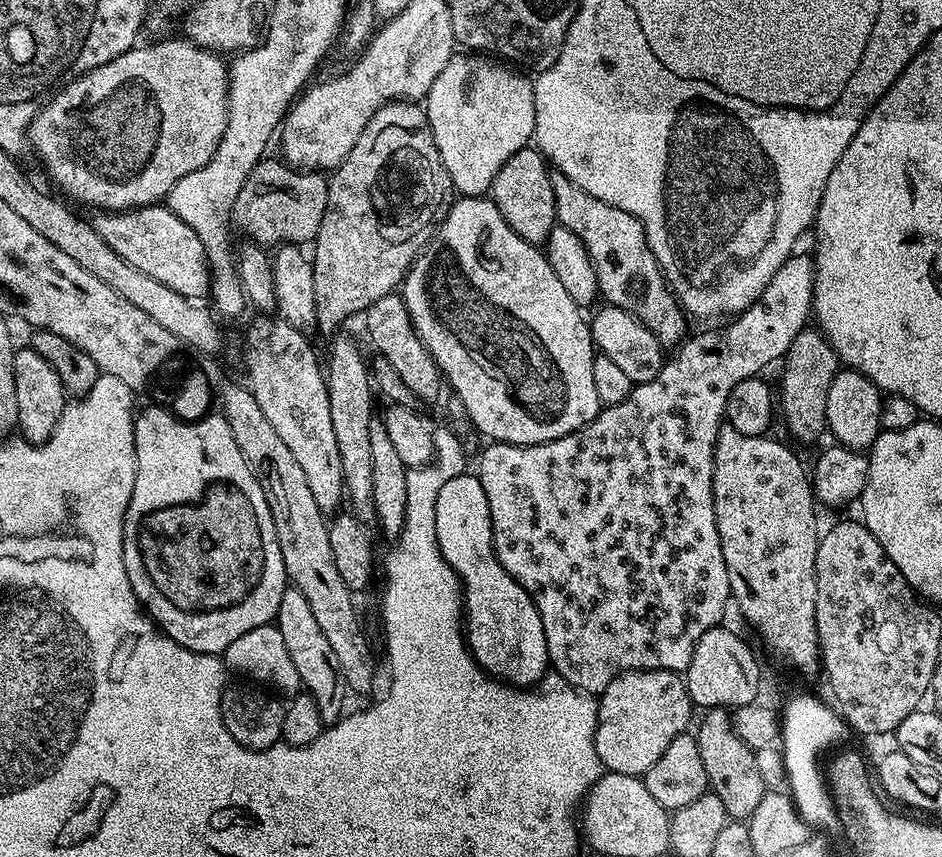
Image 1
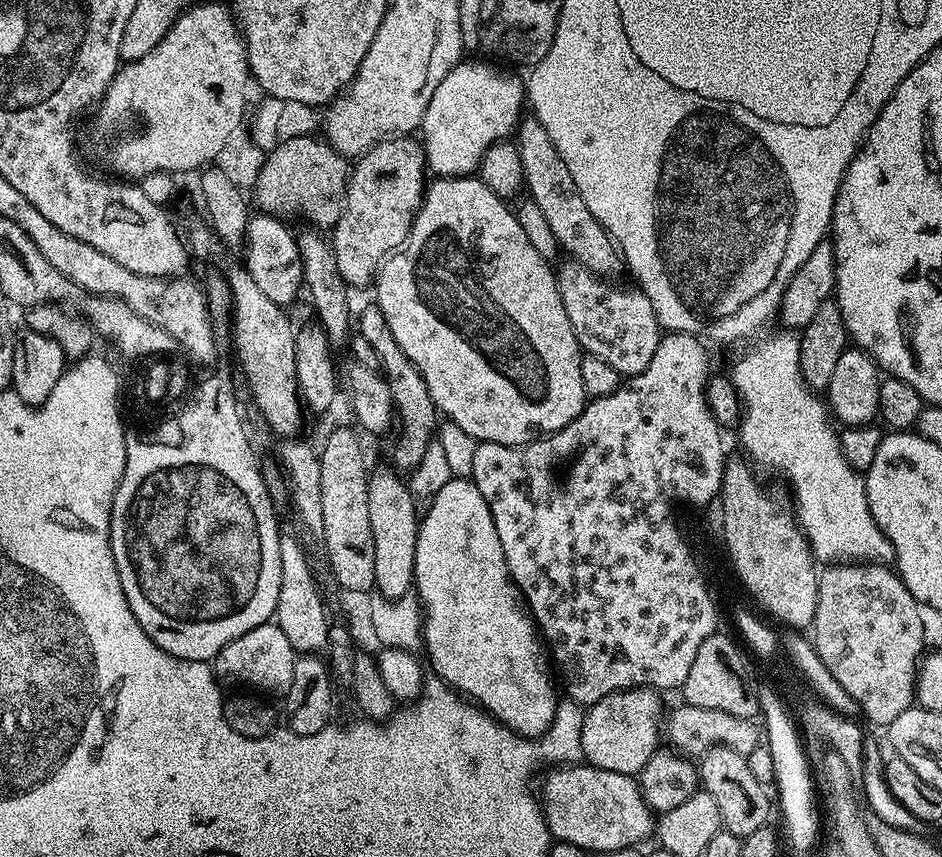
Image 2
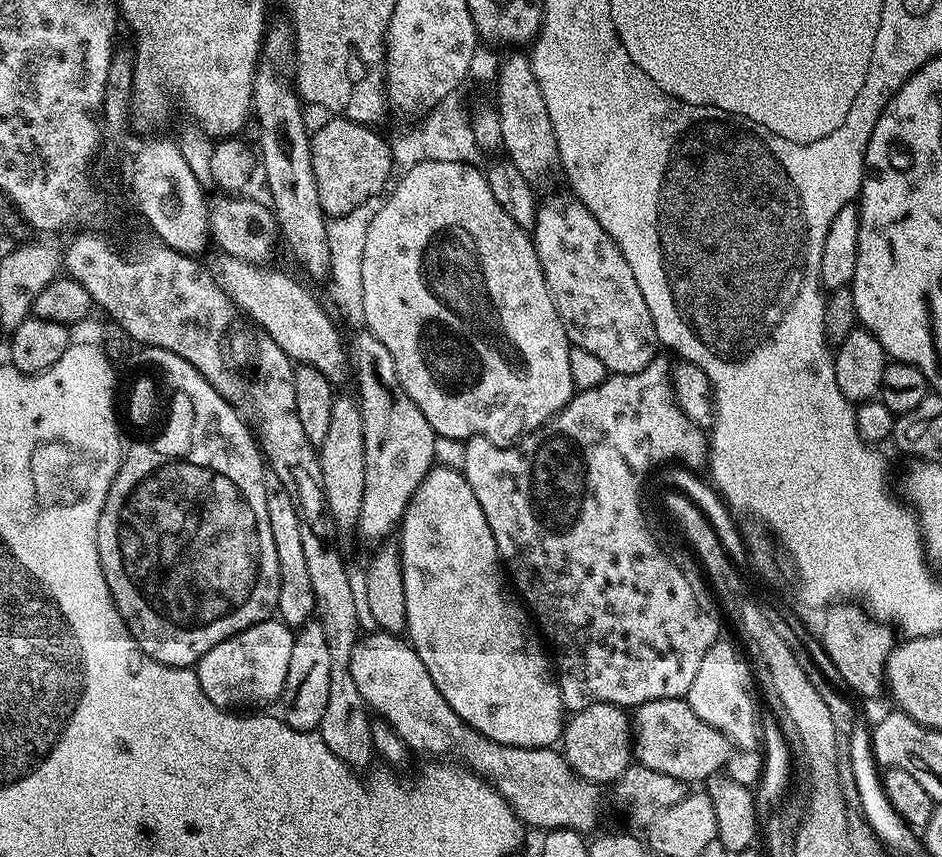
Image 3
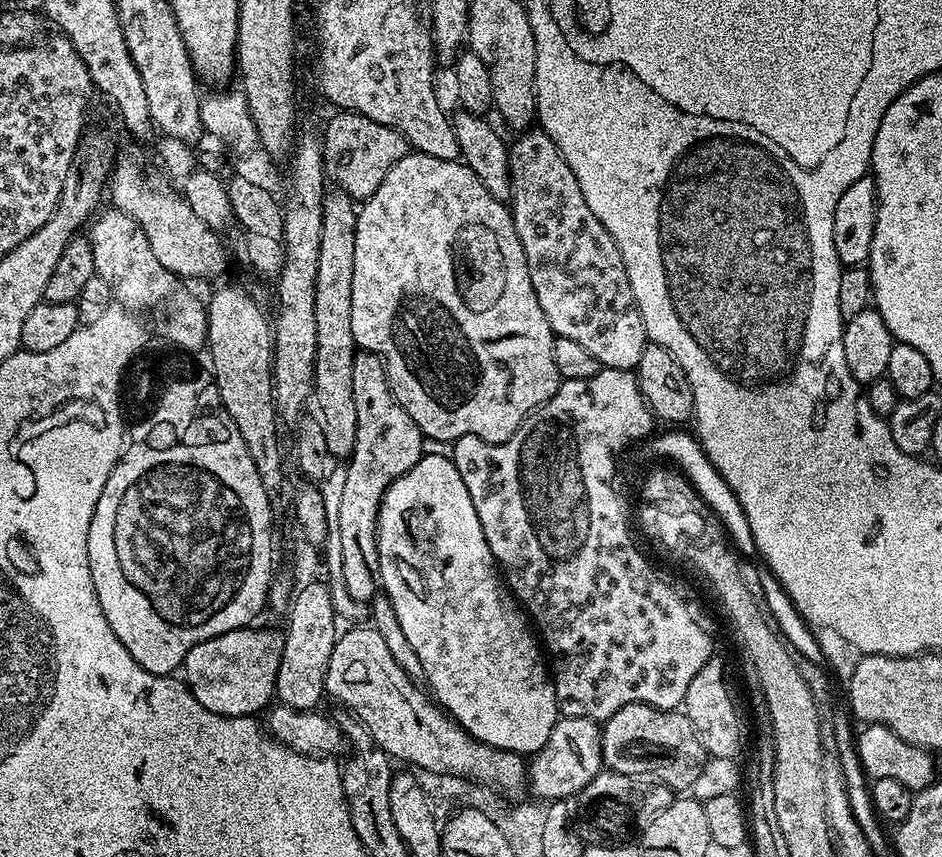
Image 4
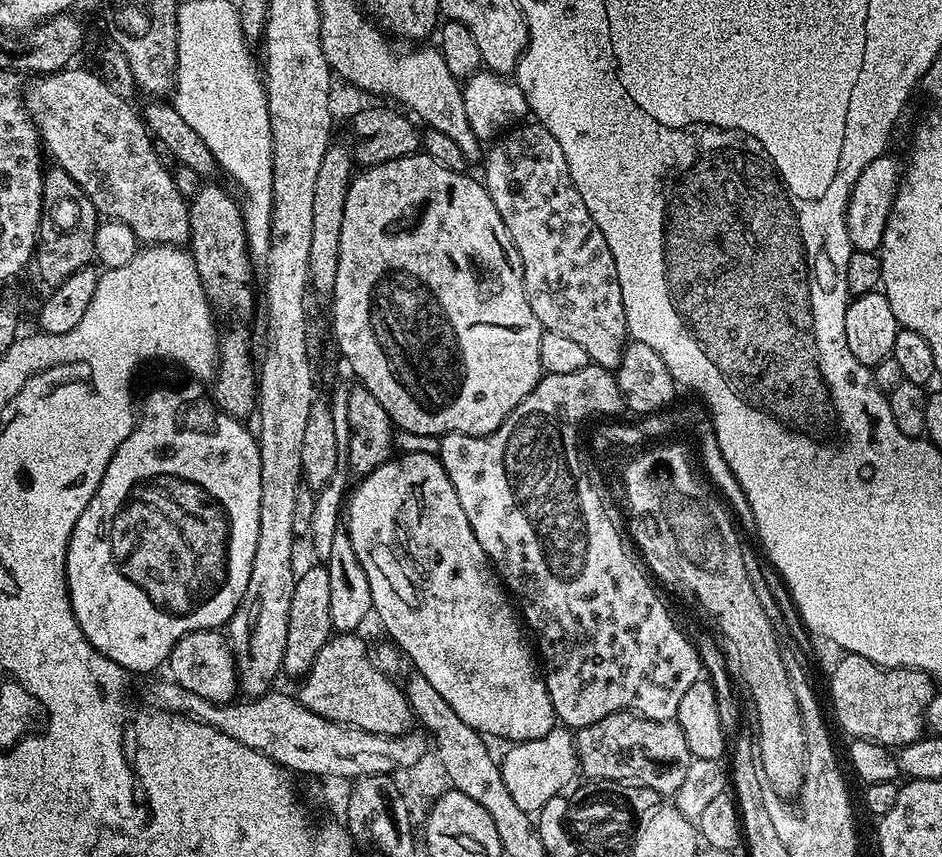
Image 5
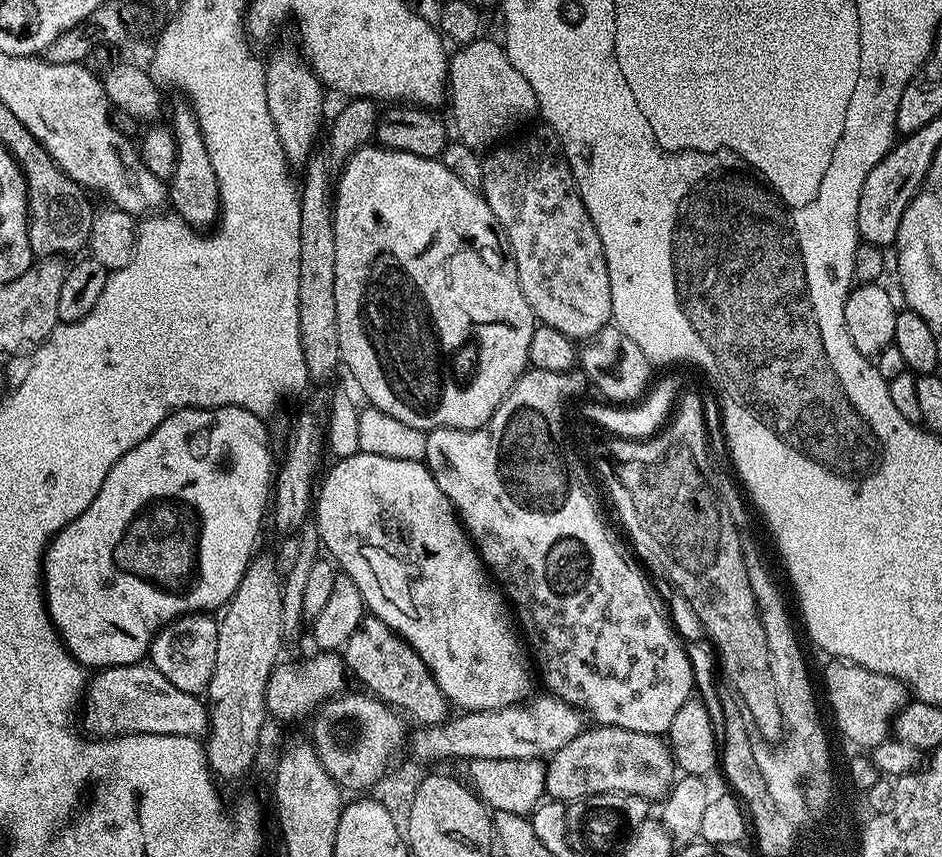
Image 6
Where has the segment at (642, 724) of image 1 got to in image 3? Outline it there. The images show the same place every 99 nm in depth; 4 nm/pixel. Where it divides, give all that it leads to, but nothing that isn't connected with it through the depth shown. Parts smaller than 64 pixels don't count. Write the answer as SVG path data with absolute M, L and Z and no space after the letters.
M595 704L594 706L586 706L586 710L581 712L571 713L564 725L563 744L563 758L572 767L579 779L589 780L591 784L601 786L611 785L628 769L628 765L634 760L632 754L632 722L629 713L617 704Z

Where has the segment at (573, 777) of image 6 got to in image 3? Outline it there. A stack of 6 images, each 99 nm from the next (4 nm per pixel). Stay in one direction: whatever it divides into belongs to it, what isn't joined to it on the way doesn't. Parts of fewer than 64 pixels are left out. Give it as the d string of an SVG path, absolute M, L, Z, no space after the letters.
M658 698L645 704L638 705L631 713L632 722L632 754L635 763L646 766L650 770L658 770L658 774L670 774L670 778L683 780L689 786L696 786L699 782L706 782L711 776L717 775L727 765L732 757L733 746L728 739L714 726L702 722L694 710L690 710L687 699Z

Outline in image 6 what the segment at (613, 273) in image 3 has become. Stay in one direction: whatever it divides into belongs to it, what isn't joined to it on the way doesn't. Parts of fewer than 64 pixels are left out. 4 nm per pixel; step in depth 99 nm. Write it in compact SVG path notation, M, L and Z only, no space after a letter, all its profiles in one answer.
M539 127L517 140L497 143L483 157L478 188L490 210L494 210L494 218L498 218L516 263L522 294L537 321L554 326L554 330L566 334L566 338L587 342L609 327L612 320L610 270L606 266L602 238L598 238L598 230L594 230L594 222L582 202L576 179L564 157L564 147L552 128Z

